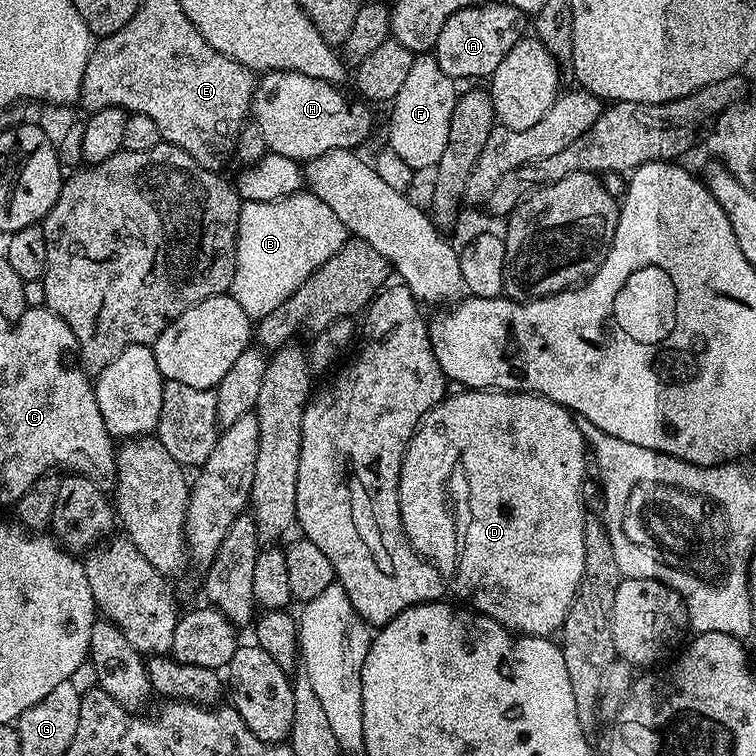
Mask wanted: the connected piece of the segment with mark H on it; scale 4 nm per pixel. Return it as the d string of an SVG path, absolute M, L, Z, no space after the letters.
M277 70L263 73L256 85L256 93L252 95L251 115L265 138L267 151L297 162L309 162L343 148L359 149L359 144L372 132L372 112L363 99L347 100L336 88L339 87L333 81L310 78L301 72Z

